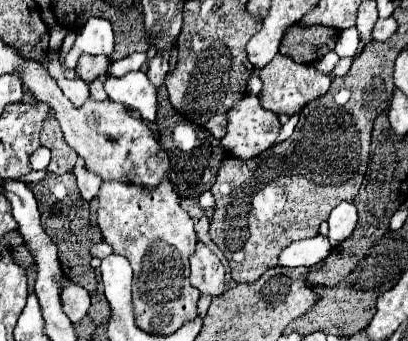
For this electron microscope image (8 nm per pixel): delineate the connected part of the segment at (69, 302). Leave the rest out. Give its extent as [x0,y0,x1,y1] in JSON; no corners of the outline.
[60,282,90,324]

